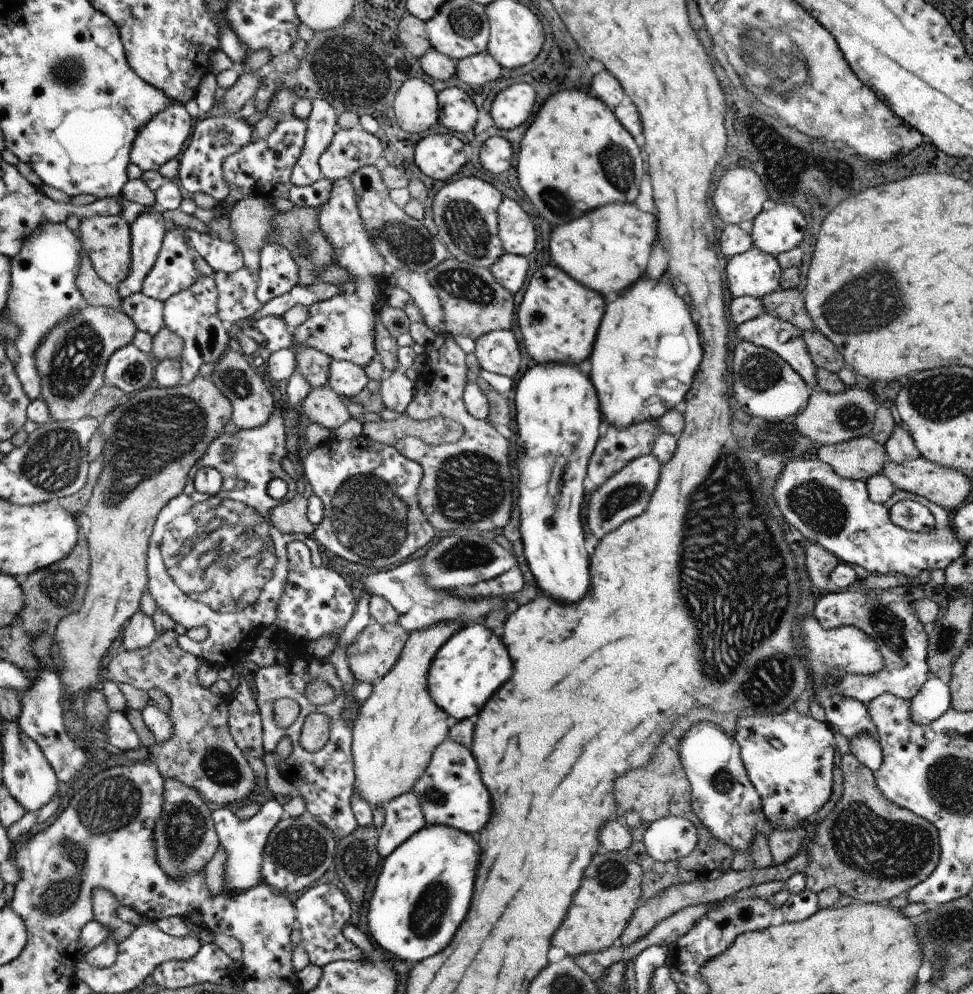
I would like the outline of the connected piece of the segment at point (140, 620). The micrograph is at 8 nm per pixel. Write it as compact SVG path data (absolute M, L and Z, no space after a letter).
M144 610L136 612L132 616L128 628L124 628L122 645L118 650L140 650L140 648L146 648L156 640L157 635L153 616L146 616Z

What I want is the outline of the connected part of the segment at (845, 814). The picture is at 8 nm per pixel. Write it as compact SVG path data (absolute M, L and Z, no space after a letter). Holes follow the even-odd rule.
M852 753L842 756L839 767L844 779L842 797L820 824L811 828L808 822L798 828L768 833L774 865L798 854L810 832L814 832L814 840L808 848L810 862L803 872L806 889L820 894L826 888L838 888L841 895L852 896L863 903L888 902L934 872L941 852L938 831L928 820L886 800L874 782L872 770L862 766ZM854 880L862 880L866 888L862 892L852 888Z

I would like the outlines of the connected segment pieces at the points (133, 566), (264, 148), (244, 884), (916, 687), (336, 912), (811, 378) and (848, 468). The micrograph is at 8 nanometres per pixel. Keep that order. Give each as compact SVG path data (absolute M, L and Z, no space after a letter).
M196 374L190 384L146 388L129 393L100 420L99 431L104 438L104 470L100 475L100 484L96 484L96 496L91 496L92 500L88 502L88 516L85 518L88 552L92 552L92 588L87 588L88 604L82 604L78 612L62 618L54 632L55 648L64 660L59 665L61 691L64 694L62 703L72 703L80 693L78 690L88 693L88 686L98 684L98 668L104 652L120 634L124 620L138 610L142 590L150 582L146 576L146 552L152 526L157 522L156 514L184 490L191 470L207 452L208 444L222 434L233 411L231 401L210 377Z
M294 117L291 120L277 122L274 130L266 138L256 139L242 147L236 154L231 154L224 160L224 180L231 188L238 188L246 194L246 199L252 196L265 197L274 205L276 198L286 198L296 206L316 208L320 204L320 179L314 184L304 187L292 184L290 175L300 158L305 145L307 122Z
M268 796L250 820L240 820L236 813L225 807L218 808L211 813L219 846L226 854L226 866L224 866L224 886L226 888L224 893L228 891L244 892L252 887L258 887L258 884L262 882L260 870L263 868L264 848L267 846L271 832L284 818L282 806L276 802L275 798Z
M852 590L830 592L824 595L814 607L814 616L825 629L840 626L860 628L878 644L878 650L884 658L882 672L874 676L846 674L836 680L836 690L846 698L856 699L866 706L882 693L893 693L902 699L911 699L920 692L920 688L930 675L928 660L928 628L923 625L906 595L895 594L890 590Z
M334 883L314 886L296 900L296 920L300 927L302 946L310 958L310 963L323 967L339 960L350 962L364 960L362 950L346 940L342 934L350 916L352 916L350 902Z
M765 312L758 318L753 318L752 320L747 320L744 324L740 324L738 326L738 338L775 352L800 374L806 384L810 384L813 389L819 389L818 380L816 380L817 366L808 352L803 339L803 331L791 322Z
M871 436L855 438L835 445L822 445L817 457L832 466L832 470L845 479L867 480L882 473L888 461L885 446Z

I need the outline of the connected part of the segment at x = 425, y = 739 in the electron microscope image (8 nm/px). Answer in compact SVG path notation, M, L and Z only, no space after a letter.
M438 622L430 628L409 633L408 640L406 640L396 664L392 666L392 670L389 670L386 676L379 680L378 684L373 684L375 690L368 696L368 700L364 701L357 718L354 720L352 730L356 732L355 792L364 796L364 800L373 809L382 807L383 804L394 800L401 794L410 793L416 780L426 772L426 768L432 760L432 752L446 738L462 744L466 748L472 748L476 716L466 718L466 720L458 720L454 726L448 726L448 714L432 700L428 690L430 665L440 647L456 632L458 626L460 626L458 622Z

